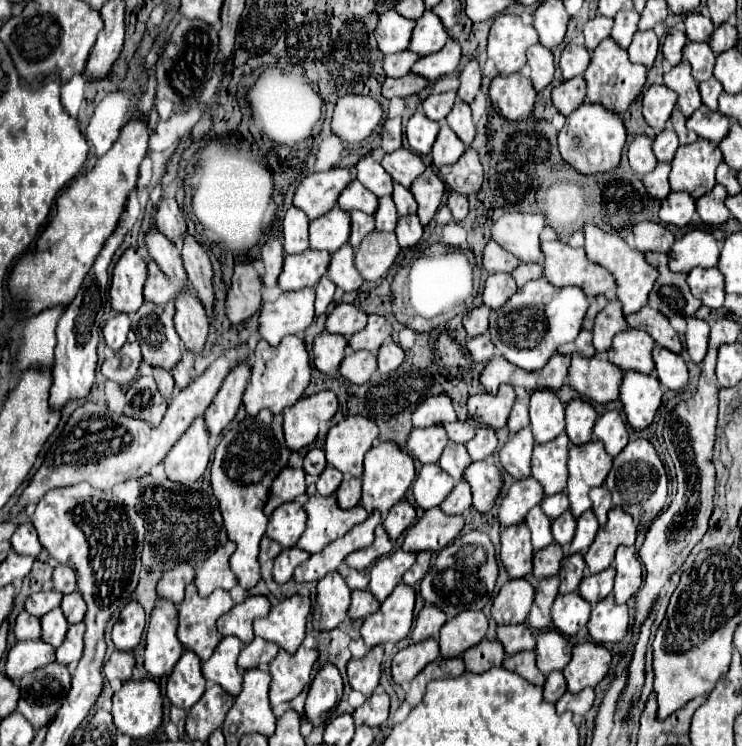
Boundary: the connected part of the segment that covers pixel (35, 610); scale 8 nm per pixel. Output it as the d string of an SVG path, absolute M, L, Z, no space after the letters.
M51 590L51 592L37 592L37 594L27 598L25 610L29 614L33 614L35 618L41 618L47 612L51 612L53 608L57 608L61 604L61 598L63 598L63 594L59 594L55 590Z

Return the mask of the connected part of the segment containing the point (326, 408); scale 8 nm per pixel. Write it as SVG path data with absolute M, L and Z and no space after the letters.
M323 390L283 410L285 446L297 452L309 446L319 434L319 422L327 422L337 412L337 398L333 392Z

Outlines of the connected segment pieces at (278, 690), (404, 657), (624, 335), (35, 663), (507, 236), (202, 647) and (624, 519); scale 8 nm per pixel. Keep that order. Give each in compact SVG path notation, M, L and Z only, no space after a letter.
M303 646L295 654L279 650L277 658L269 664L271 674L271 706L289 702L301 694L305 684L311 680L311 668L317 660L317 650L305 650Z
M427 638L425 642L417 642L399 650L391 662L391 676L395 684L411 682L437 656L439 656L439 644L435 638Z
M625 330L613 338L609 348L609 362L619 366L621 370L635 370L641 374L649 374L653 370L653 338L643 330Z
M43 640L17 642L7 654L5 674L15 682L21 680L23 674L37 670L39 666L47 666L53 660L55 660L55 648L45 644Z
M505 214L491 226L491 238L521 262L543 264L539 234L545 228L541 214Z
M189 584L185 588L185 600L179 604L179 642L207 662L217 646L211 642L219 642L215 622L221 614L229 612L233 604L235 602L225 590L215 590L211 596L201 598L195 584Z
M621 508L609 510L607 524L599 528L595 542L583 554L589 572L597 574L597 572L609 568L613 564L617 546L621 546L621 544L633 546L635 534L637 534L637 528L629 514L625 514Z

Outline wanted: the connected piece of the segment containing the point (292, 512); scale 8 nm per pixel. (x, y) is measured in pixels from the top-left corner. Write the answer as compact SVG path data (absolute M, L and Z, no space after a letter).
M299 502L281 504L269 518L267 534L283 548L293 548L305 532L307 514Z

